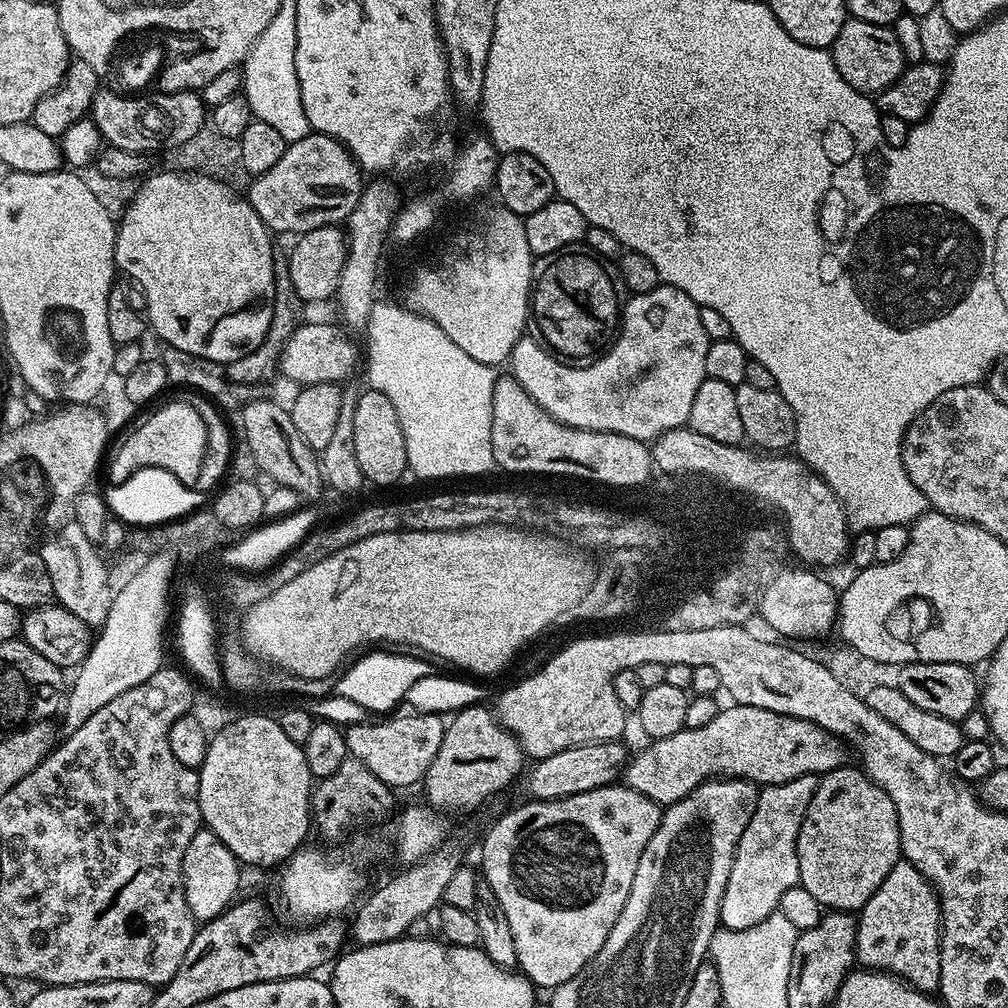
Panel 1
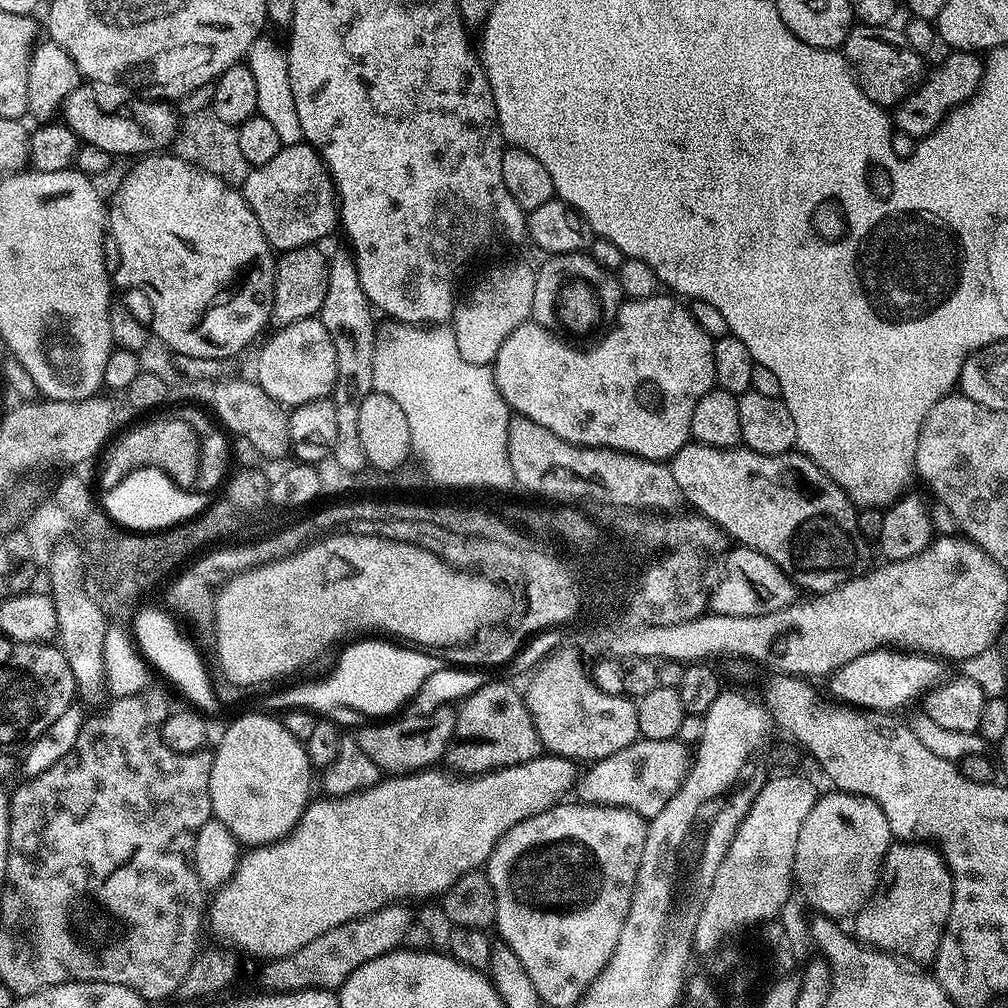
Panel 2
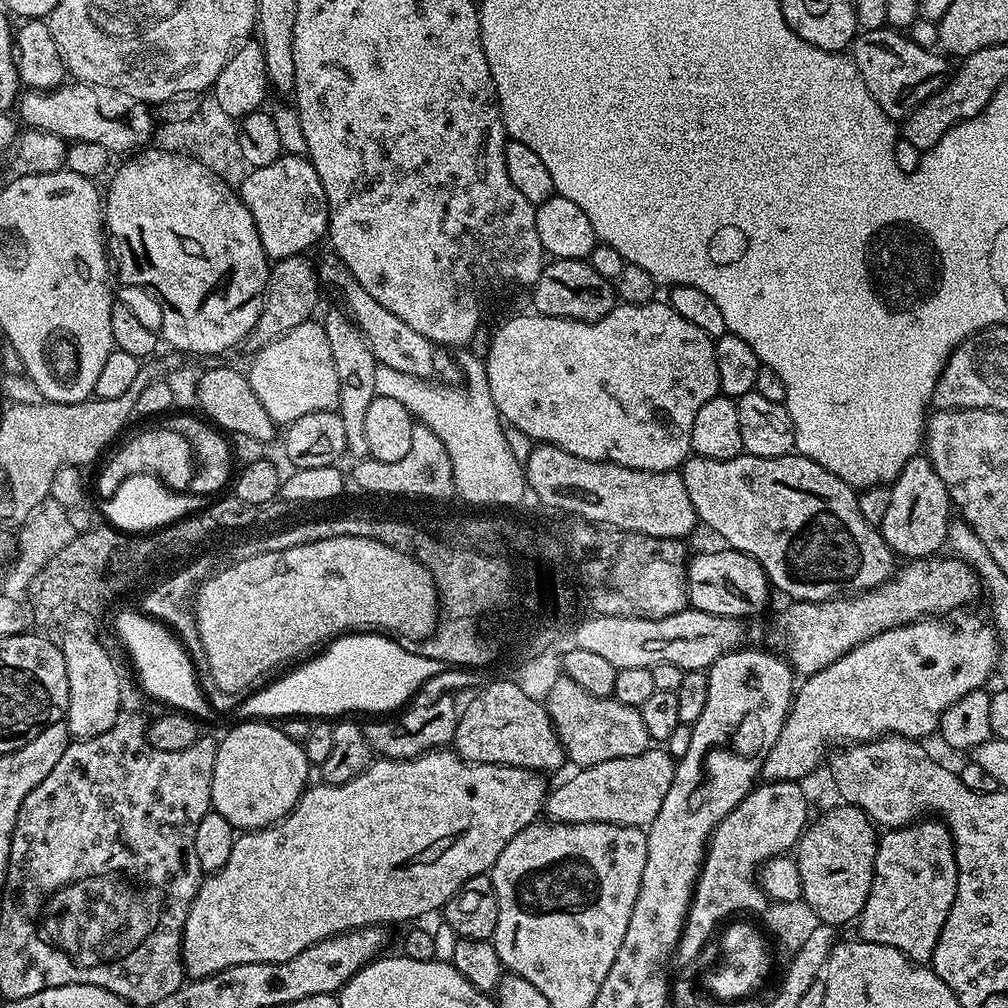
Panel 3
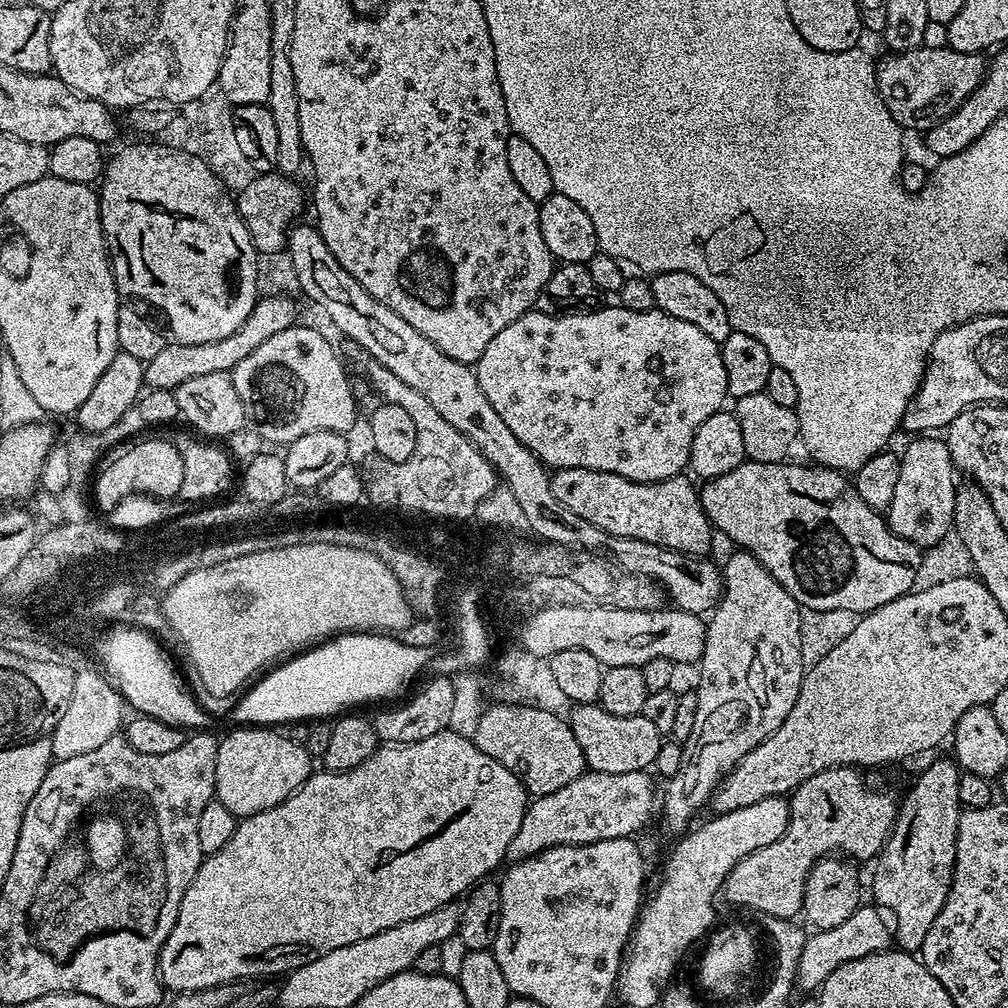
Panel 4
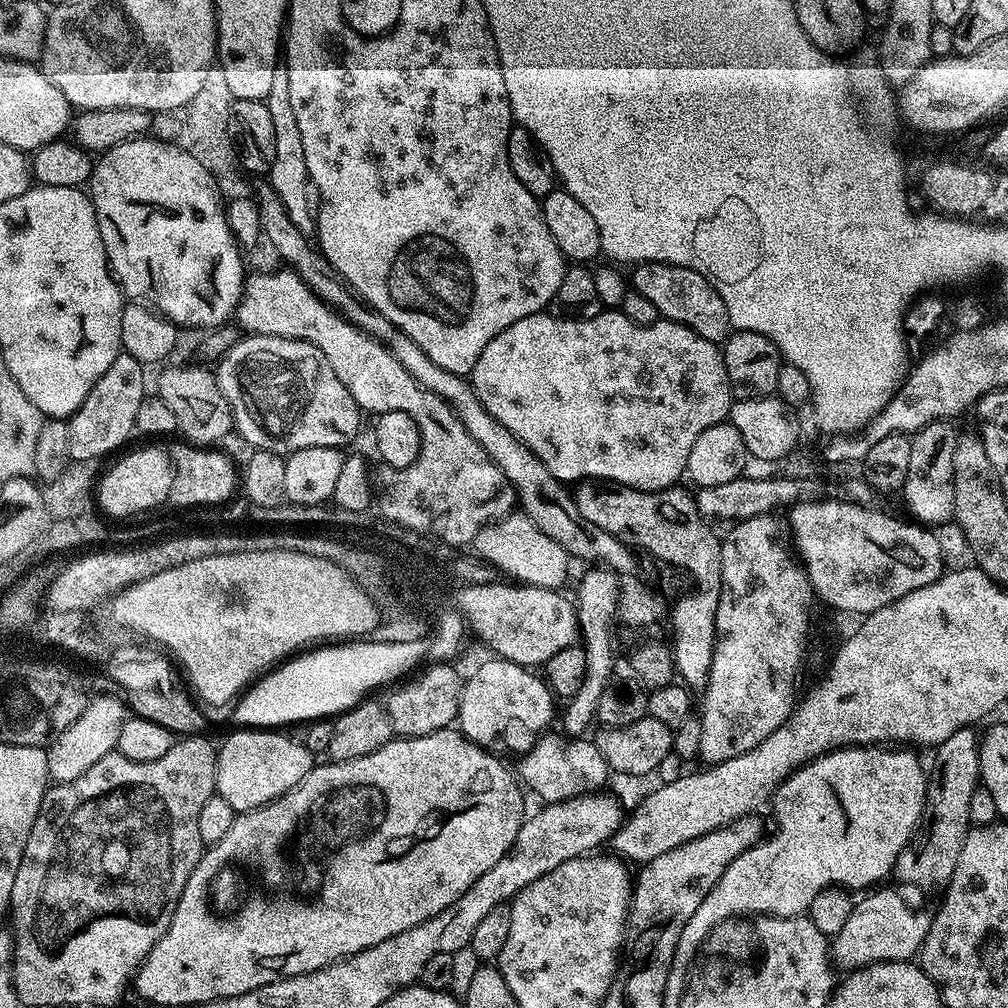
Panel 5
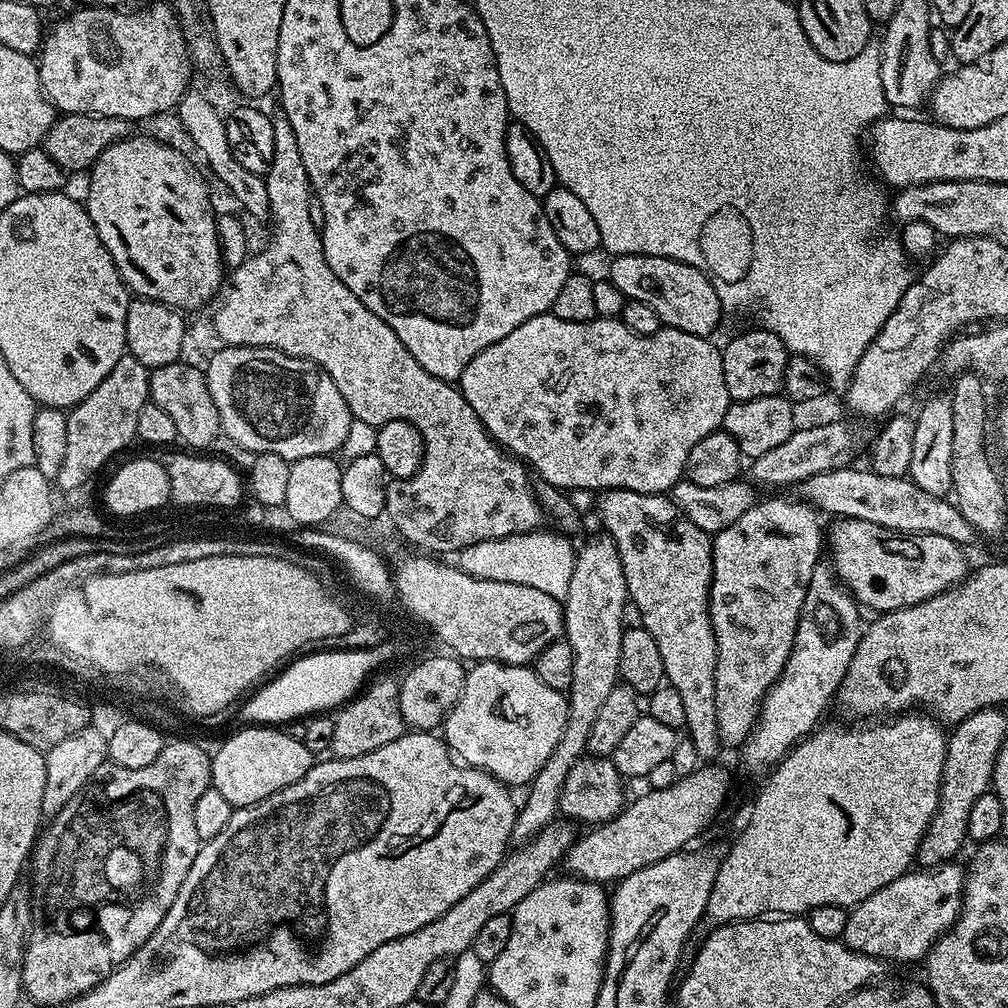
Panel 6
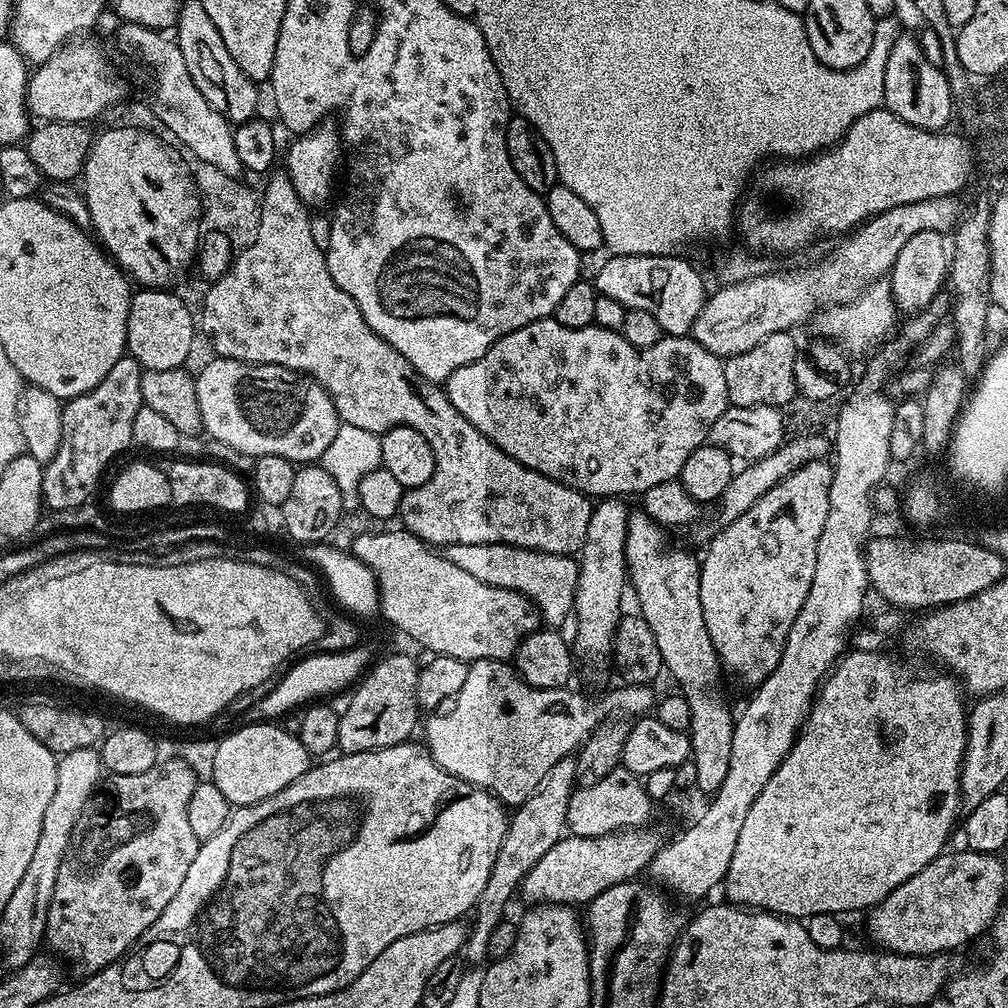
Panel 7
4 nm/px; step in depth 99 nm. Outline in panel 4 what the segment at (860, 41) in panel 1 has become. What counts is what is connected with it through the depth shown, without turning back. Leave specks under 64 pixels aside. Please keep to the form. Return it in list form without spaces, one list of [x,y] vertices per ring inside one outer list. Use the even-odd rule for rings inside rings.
[[[923,46],[909,52],[888,54],[884,61],[876,64],[878,91],[886,110],[900,123],[901,129],[933,128],[945,120],[976,87],[984,81],[985,57],[978,52],[959,52],[953,48],[930,50]]]

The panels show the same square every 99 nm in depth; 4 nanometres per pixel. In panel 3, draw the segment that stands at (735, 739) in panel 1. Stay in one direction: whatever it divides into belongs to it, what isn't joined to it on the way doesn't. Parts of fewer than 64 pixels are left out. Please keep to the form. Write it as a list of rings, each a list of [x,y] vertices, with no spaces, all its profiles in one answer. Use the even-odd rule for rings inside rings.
[[[649,746],[642,754],[634,754],[634,758],[610,758],[610,762],[598,762],[598,766],[590,766],[573,771],[573,776],[565,784],[549,791],[546,796],[546,816],[549,821],[558,824],[585,824],[586,822],[606,822],[644,828],[658,818],[658,810],[662,810],[662,802],[666,798],[666,790],[670,790],[670,782],[674,782],[677,761],[663,747]]]

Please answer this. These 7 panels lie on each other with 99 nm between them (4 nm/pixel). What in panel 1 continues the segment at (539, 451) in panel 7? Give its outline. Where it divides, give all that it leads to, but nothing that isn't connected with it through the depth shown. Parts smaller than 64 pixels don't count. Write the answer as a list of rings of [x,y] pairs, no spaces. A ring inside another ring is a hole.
[[[662,282],[654,290],[646,290],[646,294],[632,294],[623,301],[614,343],[591,362],[581,363],[584,364],[581,368],[571,368],[568,365],[571,363],[546,350],[539,339],[521,338],[512,348],[510,375],[520,383],[527,396],[542,406],[542,410],[566,426],[626,434],[626,438],[651,442],[666,430],[687,425],[690,406],[694,406],[694,394],[698,394],[698,386],[706,379],[706,350],[710,341],[702,326],[700,310],[700,305],[692,301],[690,294]]]

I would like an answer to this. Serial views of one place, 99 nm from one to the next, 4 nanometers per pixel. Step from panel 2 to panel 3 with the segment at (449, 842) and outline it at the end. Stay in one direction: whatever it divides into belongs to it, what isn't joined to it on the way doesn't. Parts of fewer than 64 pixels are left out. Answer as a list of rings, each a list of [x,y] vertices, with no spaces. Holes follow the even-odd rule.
[[[437,750],[416,756],[412,760],[373,759],[367,770],[358,774],[358,778],[350,778],[350,782],[345,784],[313,783],[305,788],[300,800],[284,819],[269,828],[241,831],[234,842],[234,850],[230,850],[230,858],[226,858],[226,866],[201,879],[200,889],[184,923],[182,959],[185,973],[192,978],[203,978],[213,976],[215,972],[220,972],[231,964],[286,962],[294,958],[294,954],[302,954],[302,950],[340,932],[368,928],[372,924],[389,926],[388,924],[400,924],[403,920],[416,922],[419,921],[416,920],[419,916],[428,916],[431,912],[439,913],[445,902],[463,884],[470,882],[470,878],[491,873],[498,854],[506,850],[506,842],[510,842],[514,834],[537,823],[539,816],[536,815],[539,812],[541,815],[546,808],[544,780],[545,777],[541,773],[525,768],[505,768],[502,764],[470,764],[461,756],[457,756],[455,751]]]

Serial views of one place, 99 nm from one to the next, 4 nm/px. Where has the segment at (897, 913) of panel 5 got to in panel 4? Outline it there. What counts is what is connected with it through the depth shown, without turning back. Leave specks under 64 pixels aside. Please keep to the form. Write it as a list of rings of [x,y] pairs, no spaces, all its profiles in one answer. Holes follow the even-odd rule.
[[[876,906],[871,907],[856,908],[854,914],[850,914],[850,918],[846,918],[846,922],[833,928],[821,928],[813,931],[805,939],[802,958],[798,960],[798,970],[796,971],[796,988],[799,991],[804,991],[804,994],[815,993],[824,985],[824,979],[834,970],[838,970],[838,966],[858,958],[866,958],[875,952],[889,951],[894,940],[893,933],[890,931],[881,909]]]

